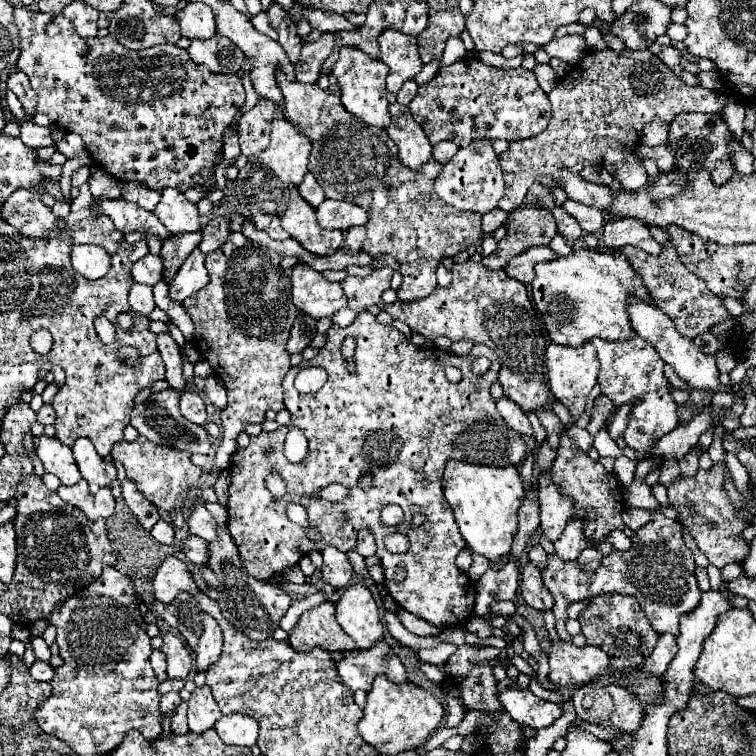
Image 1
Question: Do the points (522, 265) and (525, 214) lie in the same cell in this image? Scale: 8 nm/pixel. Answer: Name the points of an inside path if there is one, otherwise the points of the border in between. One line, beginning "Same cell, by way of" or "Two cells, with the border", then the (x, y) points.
Two cells, with the border (504, 270), (510, 264), (510, 261), (512, 259), (515, 259), (515, 256), (523, 255), (527, 250), (530, 250), (534, 247), (547, 246)

